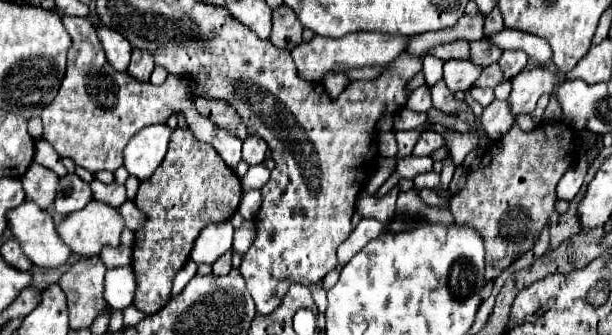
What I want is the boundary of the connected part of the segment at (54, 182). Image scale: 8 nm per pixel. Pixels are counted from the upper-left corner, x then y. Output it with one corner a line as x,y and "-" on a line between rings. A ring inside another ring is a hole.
33,162
31,168
23,174
21,182
25,190
25,200
35,202
41,210
47,210
55,202
59,190
59,176
49,168

